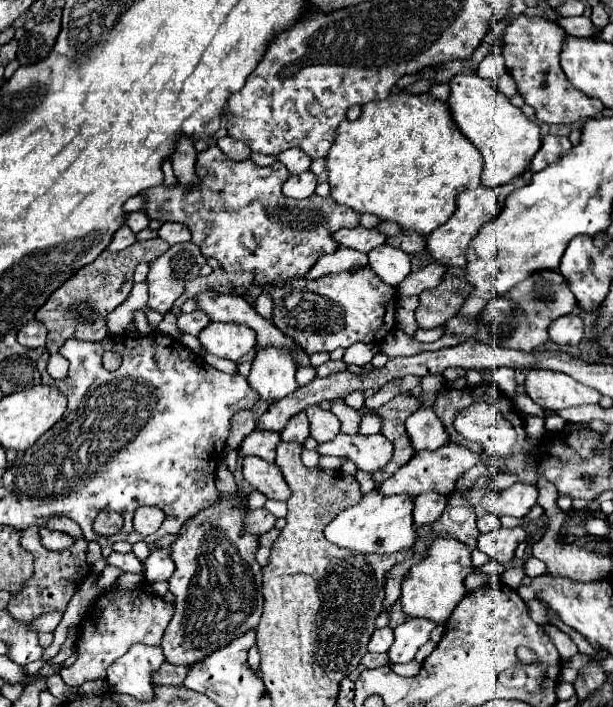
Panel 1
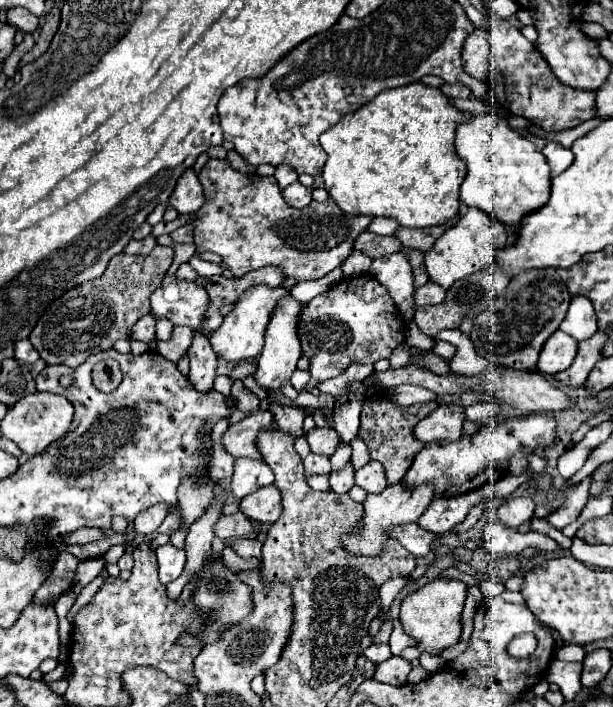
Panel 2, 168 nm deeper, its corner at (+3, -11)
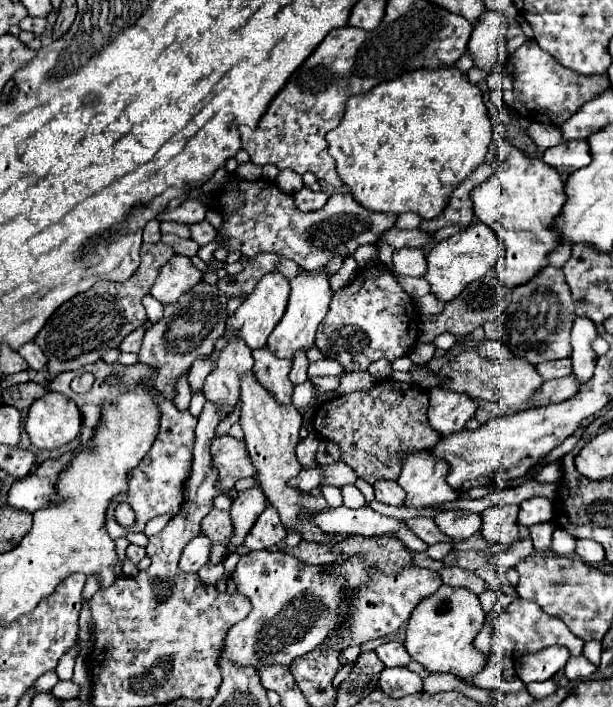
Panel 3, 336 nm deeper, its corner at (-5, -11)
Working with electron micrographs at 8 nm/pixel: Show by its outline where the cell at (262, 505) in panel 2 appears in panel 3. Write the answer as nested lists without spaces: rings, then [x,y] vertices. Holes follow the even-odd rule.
[[[268,505],[264,509],[264,513],[258,517],[258,521],[254,523],[252,531],[248,533],[244,547],[248,547],[248,549],[272,549],[278,543],[282,543],[286,535],[288,535],[288,531],[280,521],[278,511],[272,505]]]

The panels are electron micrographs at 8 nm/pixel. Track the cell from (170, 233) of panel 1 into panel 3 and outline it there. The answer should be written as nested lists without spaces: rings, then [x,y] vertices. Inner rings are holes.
[[[202,221],[202,223],[192,225],[190,231],[192,231],[192,239],[194,239],[198,245],[208,245],[208,243],[214,241],[214,237],[216,237],[216,229],[214,229],[208,221]]]

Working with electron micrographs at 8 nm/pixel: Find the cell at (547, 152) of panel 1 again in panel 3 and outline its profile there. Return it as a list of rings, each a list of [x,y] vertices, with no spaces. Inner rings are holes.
[[[568,141],[544,151],[544,163],[552,165],[560,173],[576,171],[590,163],[590,147],[586,141]]]

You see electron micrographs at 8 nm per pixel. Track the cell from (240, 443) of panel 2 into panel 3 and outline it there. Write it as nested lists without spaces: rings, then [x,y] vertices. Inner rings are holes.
[[[230,435],[212,441],[212,467],[218,469],[220,491],[232,489],[238,479],[256,475],[256,467],[250,463],[246,445]]]

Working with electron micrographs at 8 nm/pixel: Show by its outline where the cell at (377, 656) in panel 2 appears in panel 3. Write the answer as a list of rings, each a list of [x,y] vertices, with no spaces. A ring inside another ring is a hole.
[[[390,641],[390,643],[384,643],[376,649],[378,657],[382,659],[382,663],[386,667],[408,667],[408,663],[412,661],[412,657],[408,655],[406,647],[402,643],[396,643],[396,641]]]

